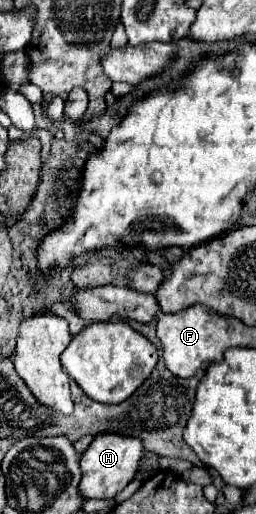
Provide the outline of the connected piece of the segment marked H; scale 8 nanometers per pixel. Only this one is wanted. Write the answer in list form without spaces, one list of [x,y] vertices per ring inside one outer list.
[[[99,434],[91,442],[91,446],[81,454],[81,482],[79,482],[79,494],[89,498],[113,498],[119,494],[133,478],[139,466],[139,460],[143,456],[143,444],[139,438],[123,438],[121,434]]]

